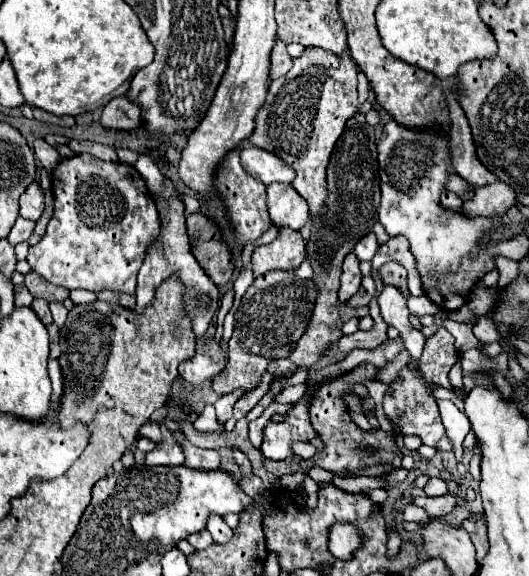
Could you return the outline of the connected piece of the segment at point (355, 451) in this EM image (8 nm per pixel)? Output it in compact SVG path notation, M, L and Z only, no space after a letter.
M360 364L354 370L342 374L340 378L336 378L332 382L326 382L318 390L314 390L314 394L310 398L310 422L312 422L312 428L316 430L318 438L324 442L324 448L318 450L310 460L302 460L294 474L282 476L280 478L282 488L298 490L302 486L302 482L304 482L304 474L308 474L310 468L314 468L314 466L330 470L330 472L334 472L334 470L352 470L354 472L354 470L364 468L364 466L386 462L386 464L392 464L394 468L400 468L402 454L400 454L400 448L396 446L394 436L388 436L382 430L374 430L372 434L362 432L352 422L352 418L350 418L350 414L348 414L348 410L344 406L344 400L342 400L342 394L350 392L352 384L364 382L364 380L374 380L374 374L376 374L374 364Z

